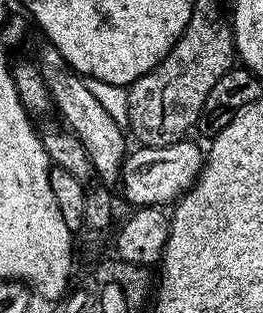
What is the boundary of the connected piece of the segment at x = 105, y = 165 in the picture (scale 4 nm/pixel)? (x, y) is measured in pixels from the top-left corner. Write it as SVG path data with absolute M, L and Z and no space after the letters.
M45 42L42 45L35 60L49 87L49 96L53 100L56 115L61 115L65 119L62 120L64 127L74 132L79 142L83 142L83 150L87 150L87 158L91 158L96 179L104 185L116 185L121 179L121 167L127 155L126 133L122 125L117 124L115 118L111 118L111 114L103 110L103 106L99 106L99 101L91 95L91 90L87 90L84 79L66 65L63 54L59 54L59 50L55 50L51 43Z

